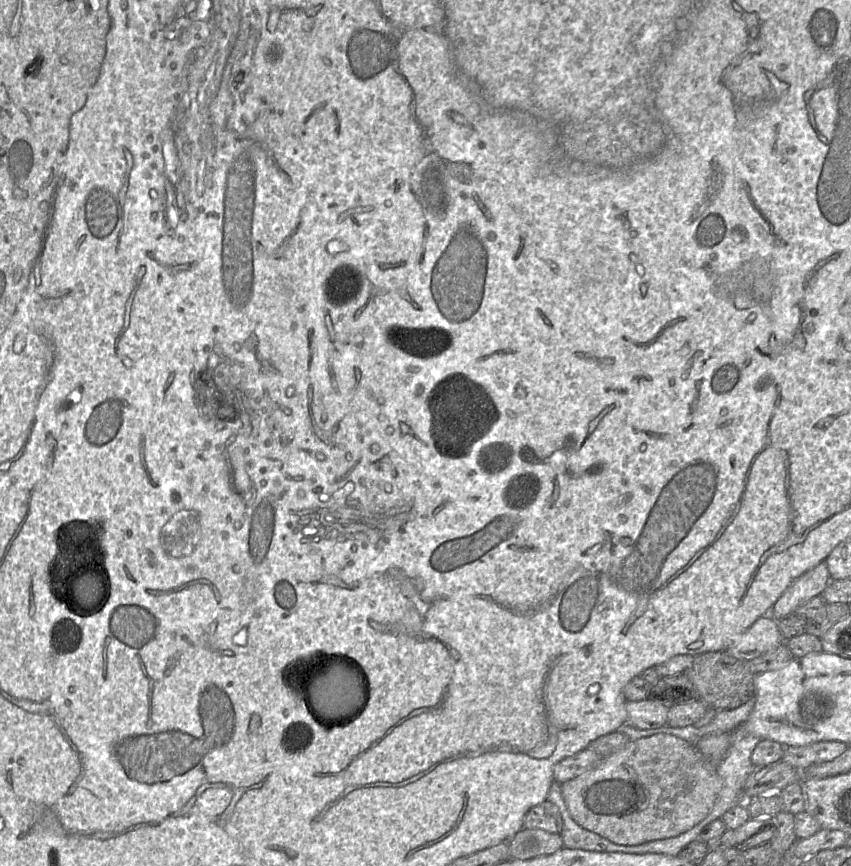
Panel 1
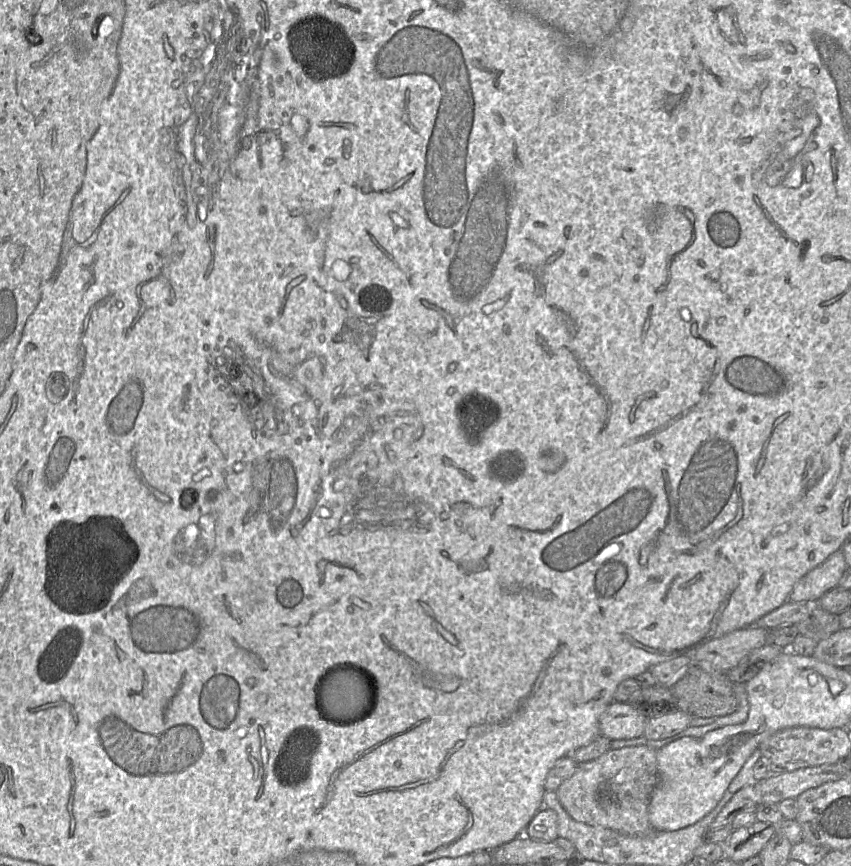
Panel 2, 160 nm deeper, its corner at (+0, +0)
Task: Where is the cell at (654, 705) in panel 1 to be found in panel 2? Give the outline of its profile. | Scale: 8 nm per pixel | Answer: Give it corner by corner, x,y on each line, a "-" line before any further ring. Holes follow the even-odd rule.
613,701
599,719
600,736
611,741
641,737
647,718
633,703

